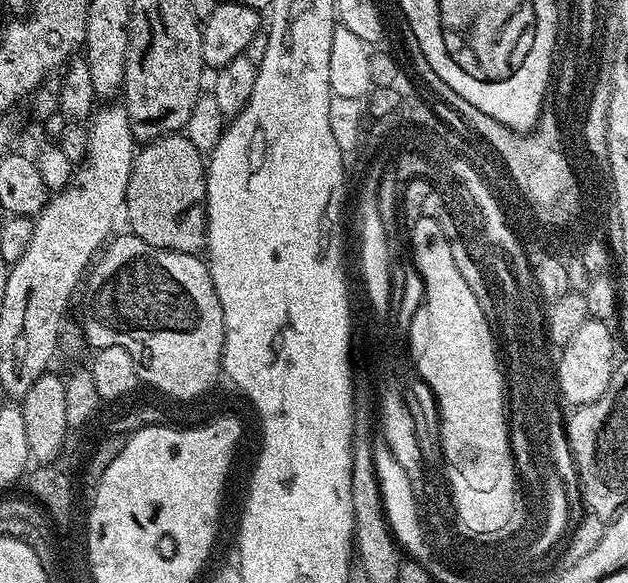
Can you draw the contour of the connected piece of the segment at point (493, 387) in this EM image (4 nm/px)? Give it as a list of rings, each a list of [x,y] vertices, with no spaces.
[[[424,214],[412,221],[408,225],[407,230],[407,248],[411,253],[414,268],[421,276],[424,292],[421,298],[421,305],[413,315],[413,320],[407,324],[409,333],[409,345],[413,353],[414,366],[417,367],[418,374],[425,380],[427,386],[433,391],[434,398],[437,401],[437,410],[440,416],[440,455],[445,455],[445,471],[444,475],[453,480],[455,489],[455,498],[457,500],[457,508],[461,508],[461,520],[465,524],[469,524],[471,530],[476,532],[489,532],[493,528],[497,528],[497,524],[505,524],[505,520],[501,520],[502,514],[508,514],[509,508],[513,508],[513,493],[519,489],[519,477],[517,475],[517,465],[513,462],[513,445],[510,444],[509,435],[505,433],[505,424],[501,424],[501,380],[497,380],[497,364],[493,364],[493,347],[489,341],[489,332],[485,332],[485,320],[481,320],[483,309],[479,306],[479,295],[475,291],[474,285],[470,278],[463,278],[457,265],[450,242],[447,235],[444,234],[442,221],[433,215]]]

